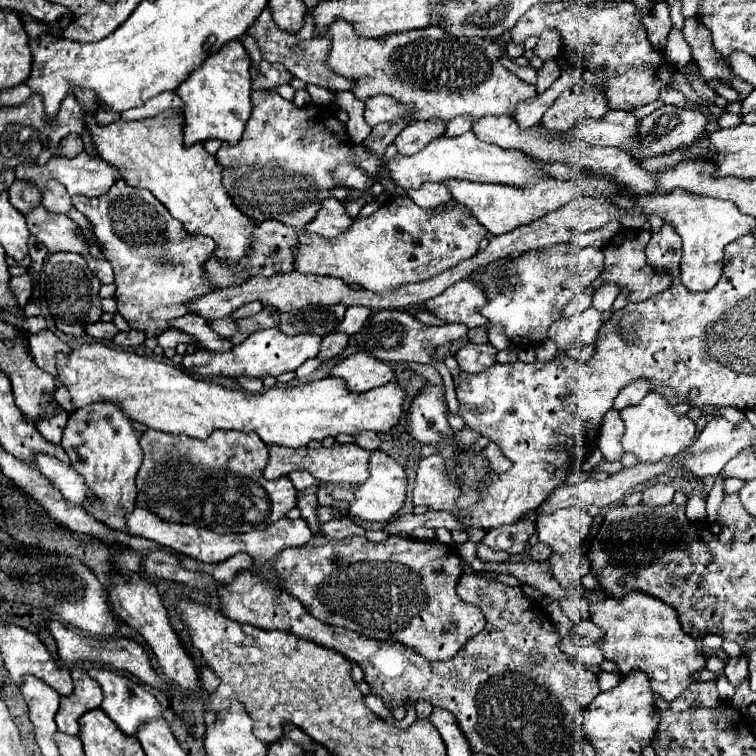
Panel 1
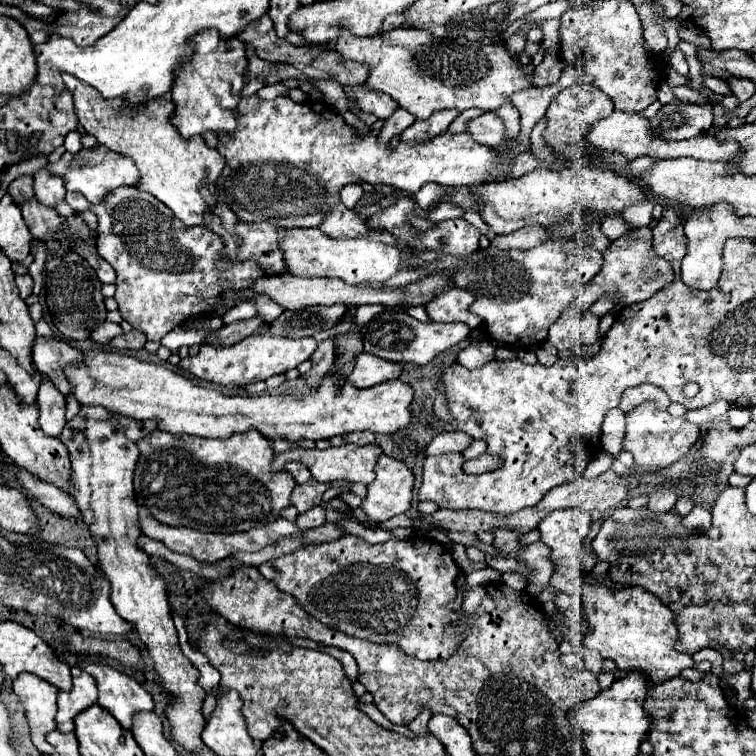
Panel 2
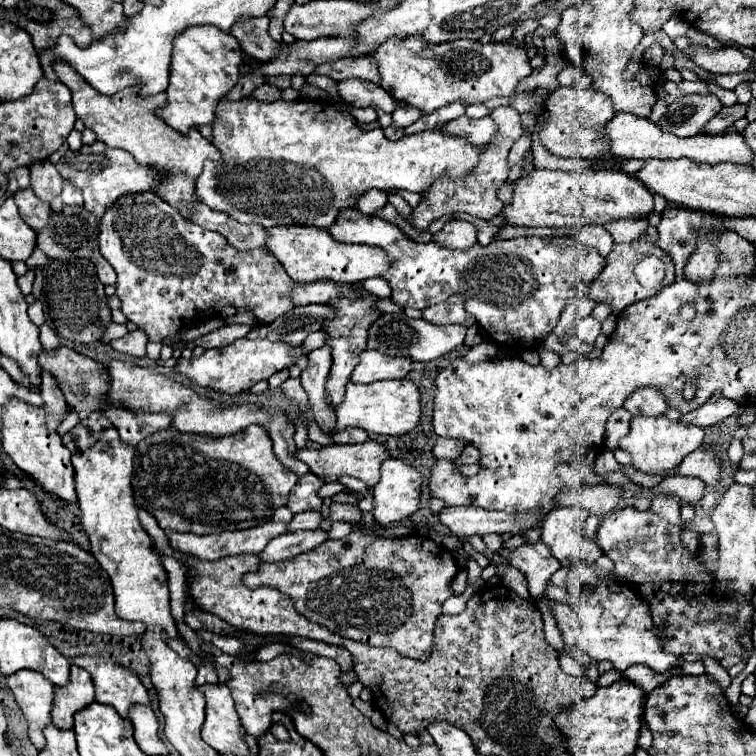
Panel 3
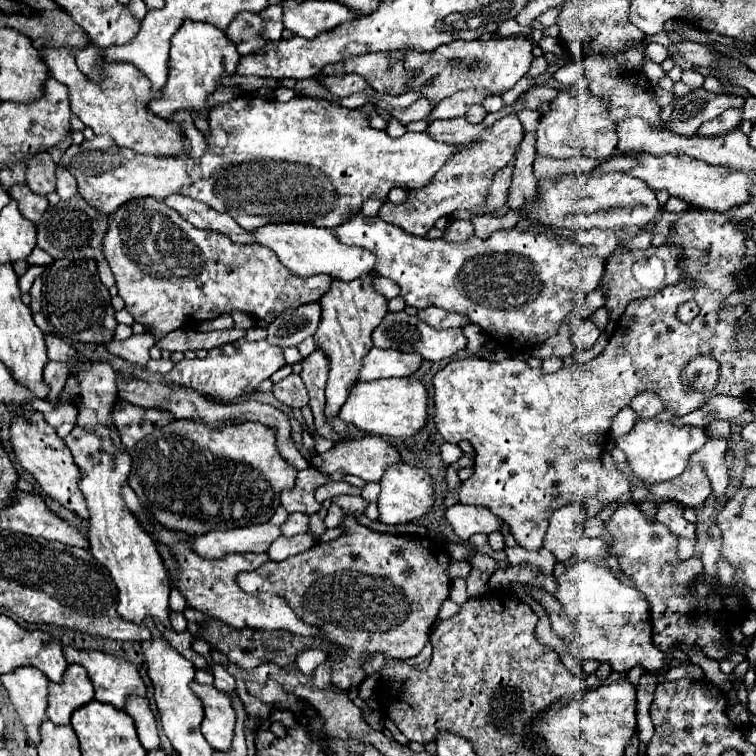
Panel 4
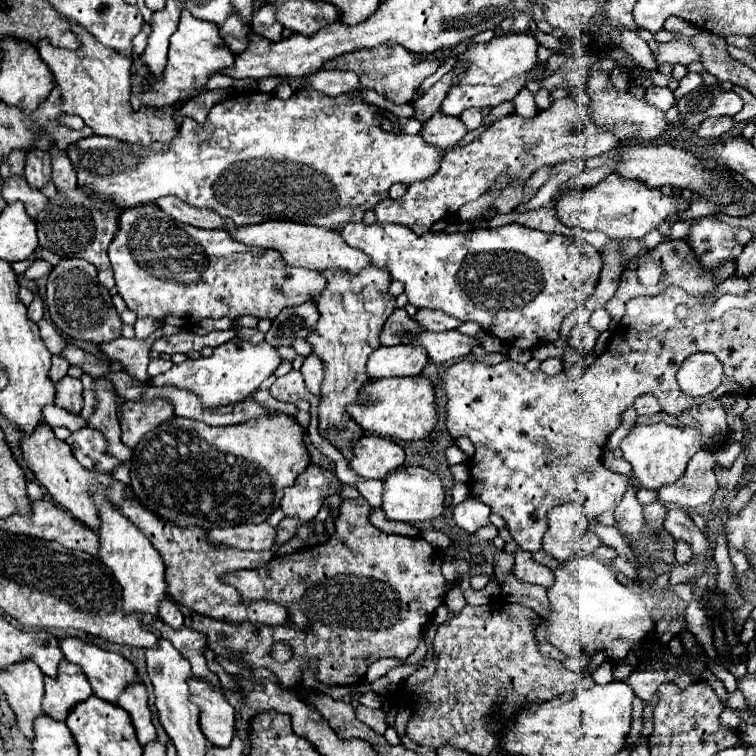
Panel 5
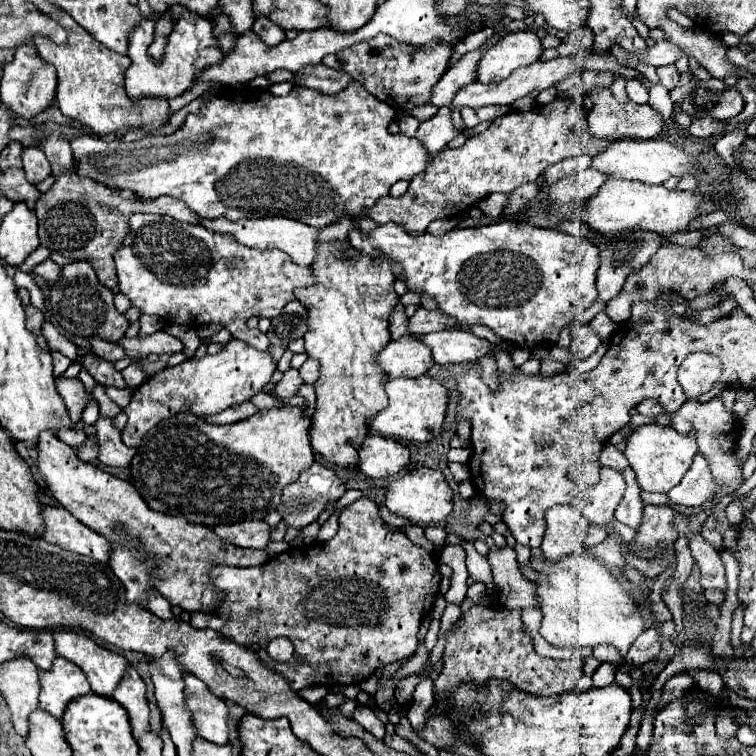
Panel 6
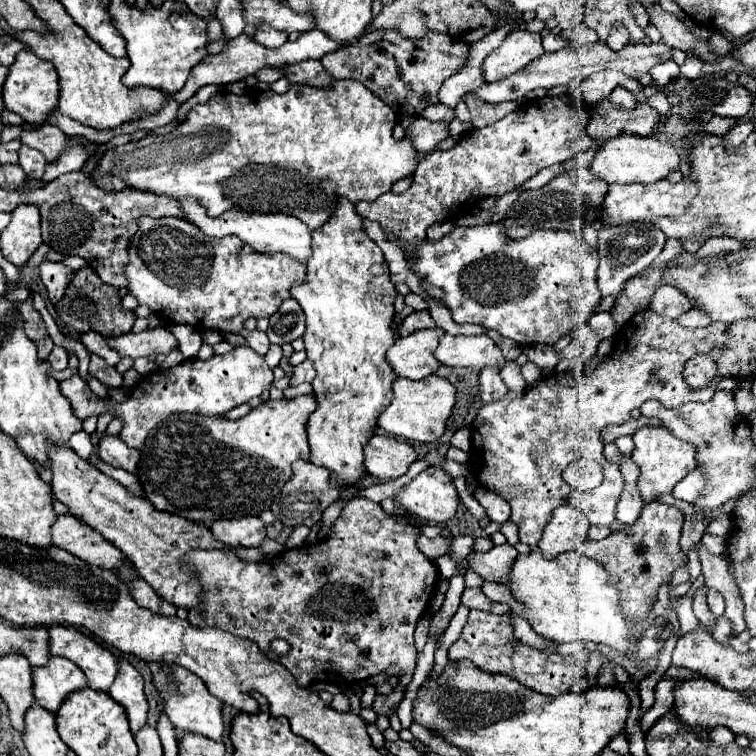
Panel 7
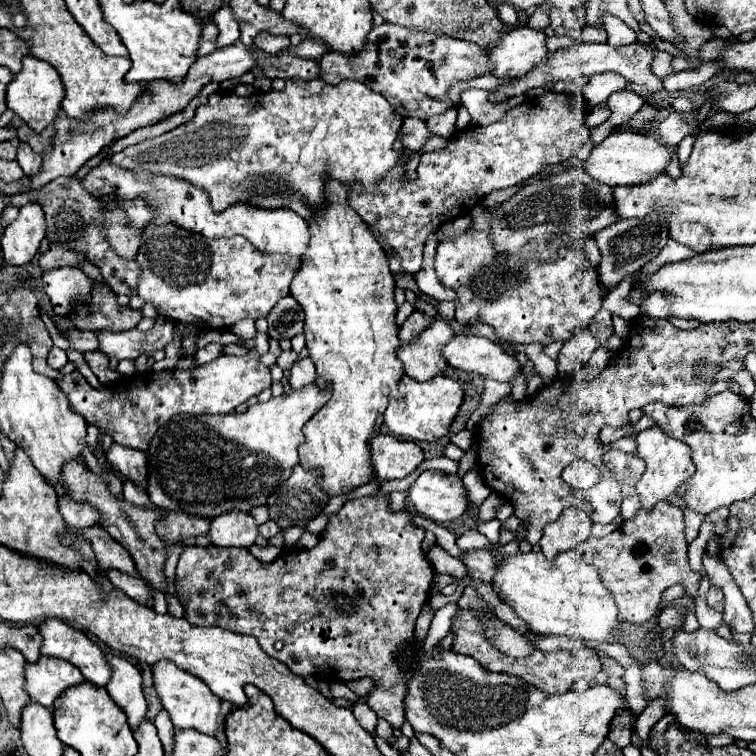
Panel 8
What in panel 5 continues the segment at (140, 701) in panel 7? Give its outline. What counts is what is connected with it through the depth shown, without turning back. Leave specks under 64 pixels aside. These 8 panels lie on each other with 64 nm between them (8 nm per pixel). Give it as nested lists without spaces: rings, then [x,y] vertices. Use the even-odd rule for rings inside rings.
[[[142,682],[128,684],[126,690],[118,696],[118,706],[130,714],[132,724],[136,728],[136,738],[140,740],[142,746],[156,740],[152,712],[148,708],[148,696],[146,696],[146,688]]]

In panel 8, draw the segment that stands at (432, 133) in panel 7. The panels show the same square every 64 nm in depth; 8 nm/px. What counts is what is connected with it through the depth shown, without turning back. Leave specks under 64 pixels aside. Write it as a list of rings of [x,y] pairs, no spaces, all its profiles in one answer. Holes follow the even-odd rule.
[[[404,118],[402,130],[400,130],[400,138],[402,138],[402,146],[410,152],[418,152],[424,142],[430,138],[430,130],[426,128],[424,122],[420,122],[418,118]]]

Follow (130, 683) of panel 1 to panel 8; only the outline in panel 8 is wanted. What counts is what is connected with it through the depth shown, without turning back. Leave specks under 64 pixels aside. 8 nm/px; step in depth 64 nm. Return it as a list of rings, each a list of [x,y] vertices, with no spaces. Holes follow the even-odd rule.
[[[50,618],[38,626],[38,632],[42,636],[42,656],[68,660],[82,672],[88,682],[106,686],[112,668],[108,666],[104,652],[82,630],[76,630],[58,618]]]

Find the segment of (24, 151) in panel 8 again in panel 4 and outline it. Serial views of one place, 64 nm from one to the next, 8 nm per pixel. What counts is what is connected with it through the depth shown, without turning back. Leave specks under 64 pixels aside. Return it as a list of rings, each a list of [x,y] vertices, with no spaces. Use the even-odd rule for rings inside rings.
[[[48,152],[34,154],[26,162],[26,184],[30,186],[32,192],[46,196],[48,192],[56,190],[54,170],[56,170],[56,164],[54,164],[54,160],[50,158]]]

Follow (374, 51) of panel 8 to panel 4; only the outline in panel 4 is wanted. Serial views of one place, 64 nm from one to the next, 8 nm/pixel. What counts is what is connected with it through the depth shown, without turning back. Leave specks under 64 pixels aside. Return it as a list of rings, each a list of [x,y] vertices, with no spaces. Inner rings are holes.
[[[368,52],[362,56],[348,58],[340,64],[324,66],[322,74],[338,76],[338,74],[360,74],[378,94],[400,96],[406,92],[408,80],[414,76],[404,68],[404,52]]]

